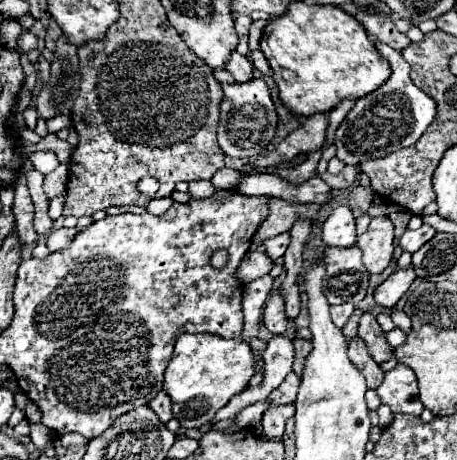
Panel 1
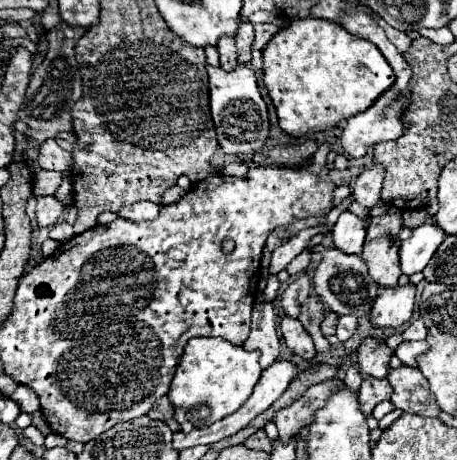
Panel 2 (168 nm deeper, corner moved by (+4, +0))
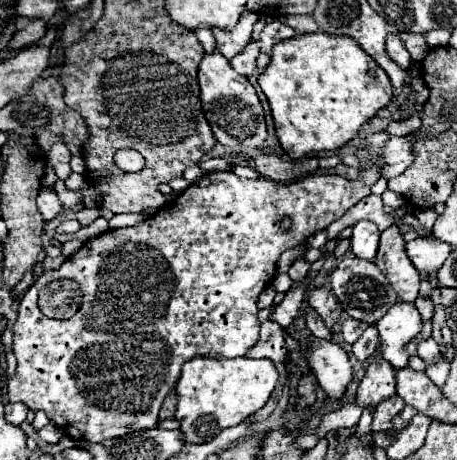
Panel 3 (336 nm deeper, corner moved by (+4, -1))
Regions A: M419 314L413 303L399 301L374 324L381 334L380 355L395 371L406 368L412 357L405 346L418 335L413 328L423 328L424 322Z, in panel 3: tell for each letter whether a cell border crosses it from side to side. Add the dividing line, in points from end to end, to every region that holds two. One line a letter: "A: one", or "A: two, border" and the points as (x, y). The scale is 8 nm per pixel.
A: one

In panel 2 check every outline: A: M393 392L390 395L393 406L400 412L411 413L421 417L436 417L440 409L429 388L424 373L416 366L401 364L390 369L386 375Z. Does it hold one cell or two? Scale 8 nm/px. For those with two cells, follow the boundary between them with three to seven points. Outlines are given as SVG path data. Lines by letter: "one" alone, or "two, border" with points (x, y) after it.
A: one

